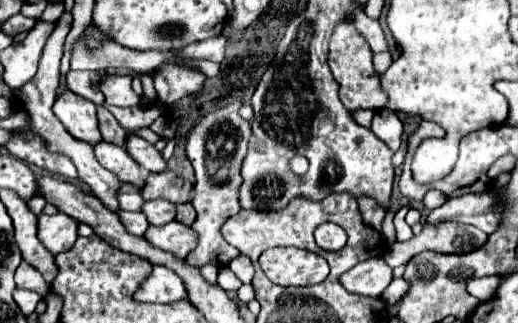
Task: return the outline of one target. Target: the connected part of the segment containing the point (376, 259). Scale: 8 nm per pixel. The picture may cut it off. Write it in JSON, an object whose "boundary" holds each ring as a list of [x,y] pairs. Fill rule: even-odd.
{"boundary":[[[373,256],[347,270],[341,276],[341,284],[347,292],[377,298],[389,286],[391,278],[393,278],[391,268],[383,260],[383,256]]]}

